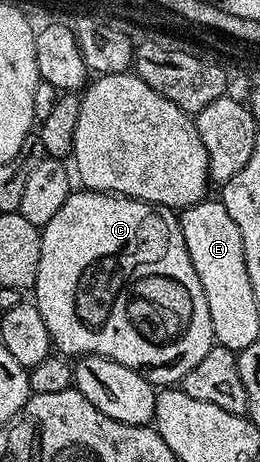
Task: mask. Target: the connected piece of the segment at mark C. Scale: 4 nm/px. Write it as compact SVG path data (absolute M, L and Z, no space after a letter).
M77 189L68 195L66 204L58 208L50 220L50 224L42 227L40 235L42 256L38 260L38 276L34 287L34 301L38 312L42 312L42 320L46 320L46 328L52 337L53 347L64 356L83 356L85 354L101 354L118 364L126 364L126 368L134 368L156 388L168 388L179 383L181 378L194 368L194 364L202 361L202 356L210 352L214 345L212 325L210 324L210 308L206 304L206 296L202 292L202 284L198 280L198 272L194 272L194 264L190 260L190 252L186 252L186 240L182 236L180 219L175 209L167 206L153 206L140 198L126 198L123 194L104 194L101 190Z

